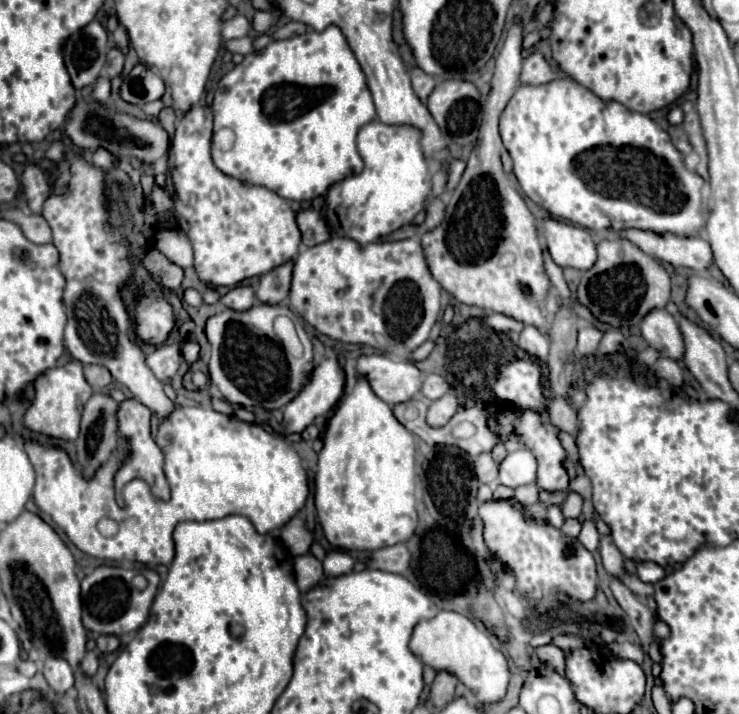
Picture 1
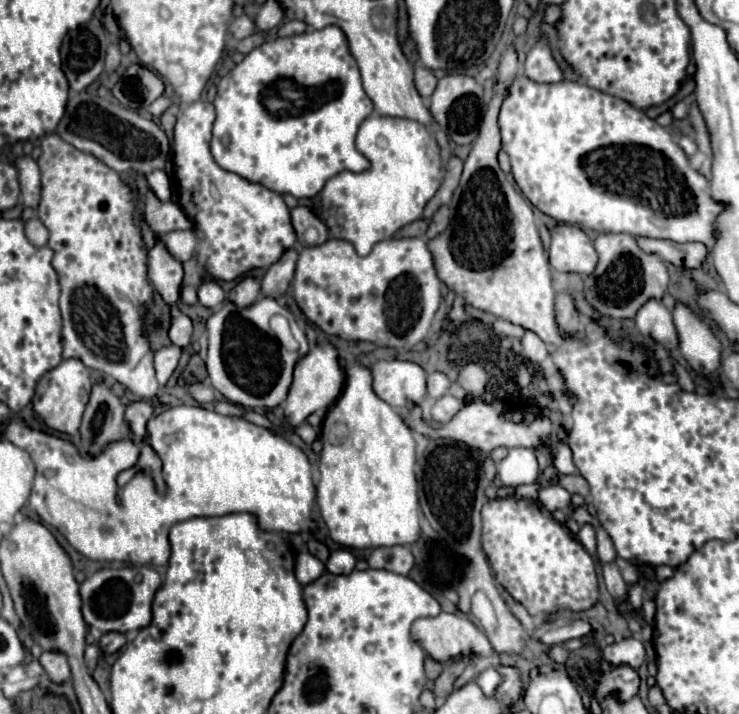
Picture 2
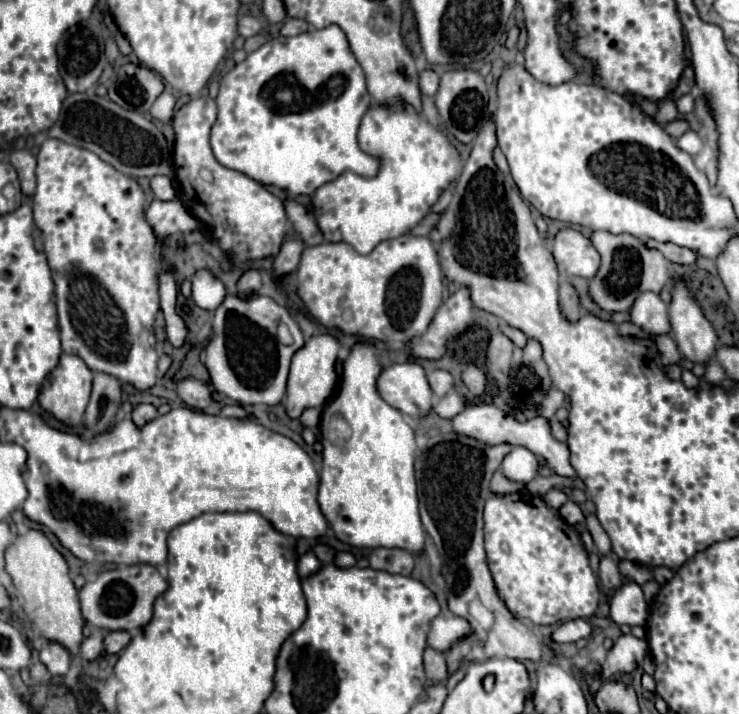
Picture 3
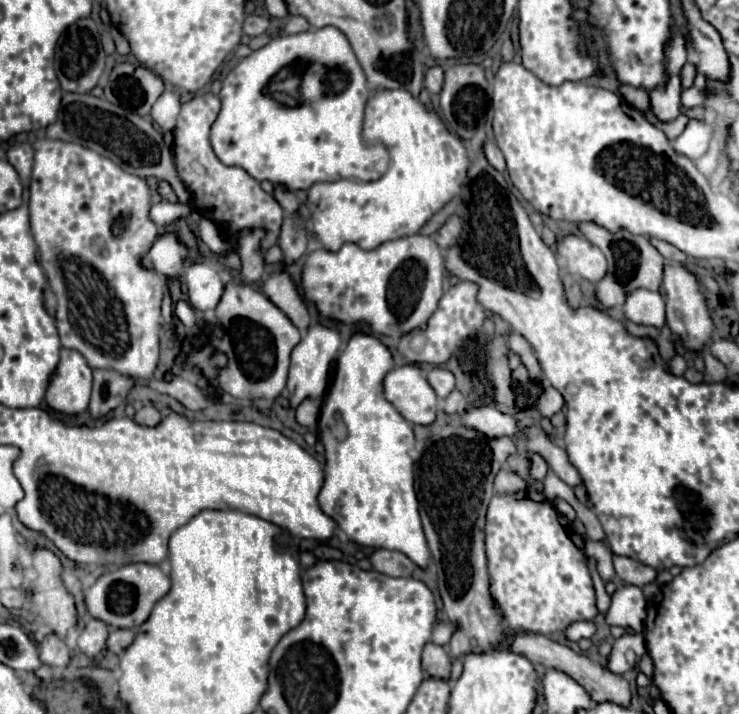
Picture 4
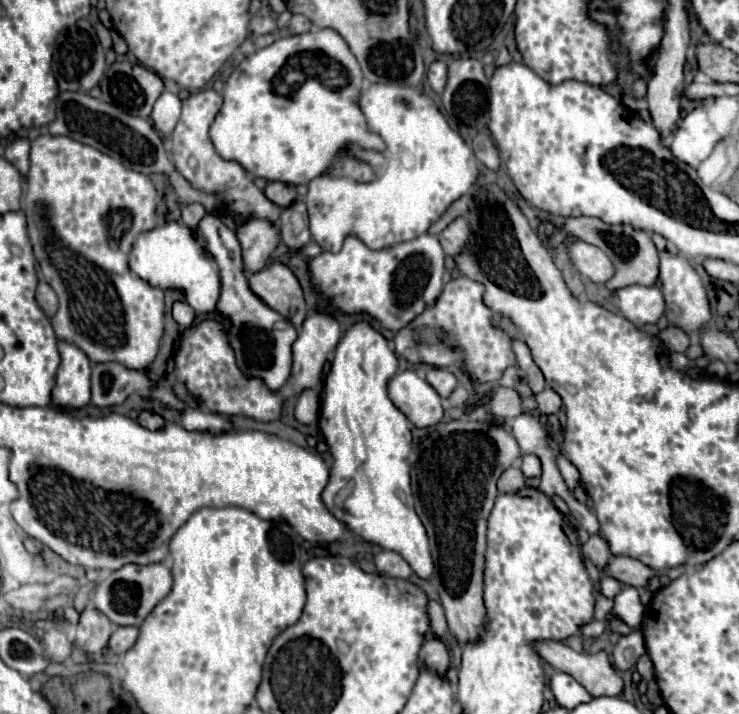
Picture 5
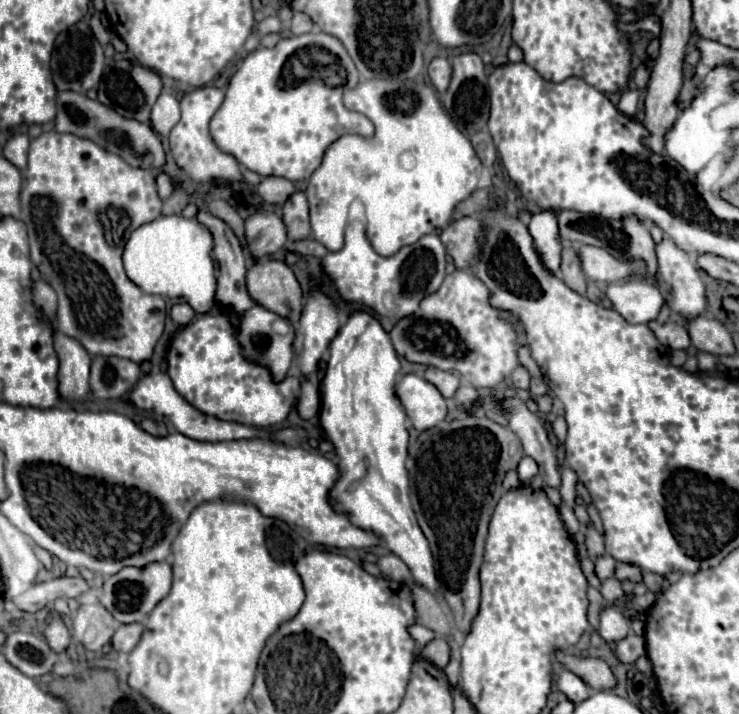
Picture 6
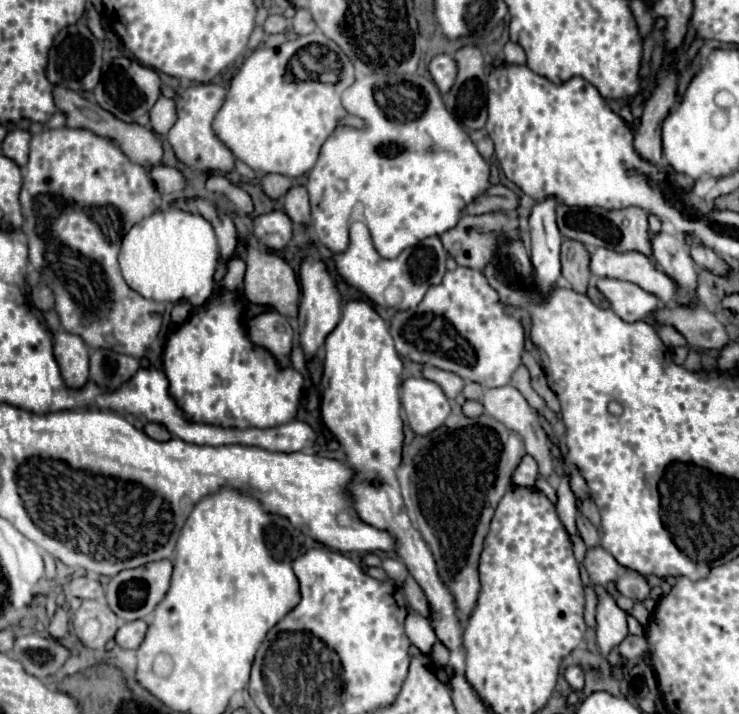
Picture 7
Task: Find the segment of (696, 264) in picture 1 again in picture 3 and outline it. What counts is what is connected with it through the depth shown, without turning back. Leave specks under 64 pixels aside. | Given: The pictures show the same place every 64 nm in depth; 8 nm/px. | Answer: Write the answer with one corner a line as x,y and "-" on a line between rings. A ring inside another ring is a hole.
648,240
646,242
650,248
658,248
670,262
676,262
676,264
694,264
696,260
696,254
692,250
684,250
684,248
678,248
676,244
660,244
656,240

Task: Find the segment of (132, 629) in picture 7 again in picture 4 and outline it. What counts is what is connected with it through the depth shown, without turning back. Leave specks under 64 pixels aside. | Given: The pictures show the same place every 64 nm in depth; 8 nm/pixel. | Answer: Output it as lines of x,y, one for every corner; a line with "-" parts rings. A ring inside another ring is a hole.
118,628
118,630
114,630
114,632
108,636
106,648
108,648
108,652
122,654
122,652
128,648
128,644
132,644
132,640
134,640
134,632
132,632
132,630

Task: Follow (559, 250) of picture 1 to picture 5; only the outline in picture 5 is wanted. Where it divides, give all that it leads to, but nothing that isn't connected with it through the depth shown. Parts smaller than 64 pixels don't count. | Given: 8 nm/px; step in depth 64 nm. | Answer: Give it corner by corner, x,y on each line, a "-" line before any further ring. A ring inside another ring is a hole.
576,242
570,246
568,256
570,256
574,268
592,282
604,284
612,278
612,272
616,272
616,268
612,268
612,260
608,260
606,252
602,252
600,248
592,246
592,244

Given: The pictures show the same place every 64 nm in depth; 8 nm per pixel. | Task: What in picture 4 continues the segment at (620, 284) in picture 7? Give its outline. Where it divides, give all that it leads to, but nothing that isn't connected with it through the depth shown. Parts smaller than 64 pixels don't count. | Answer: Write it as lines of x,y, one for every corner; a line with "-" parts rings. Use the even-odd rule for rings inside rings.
638,288
636,292
628,292
628,300
624,302
624,318
634,324
644,326
664,326
664,298
660,292

